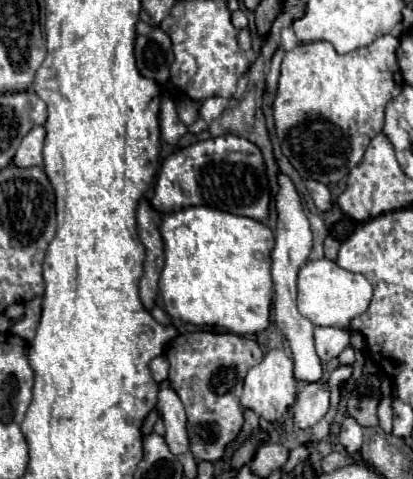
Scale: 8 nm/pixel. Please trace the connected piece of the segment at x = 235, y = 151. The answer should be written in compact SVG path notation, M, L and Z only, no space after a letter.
M231 133L189 145L163 161L151 203L161 213L179 211L189 205L207 205L233 215L265 221L269 217L271 193L263 155L257 145Z

